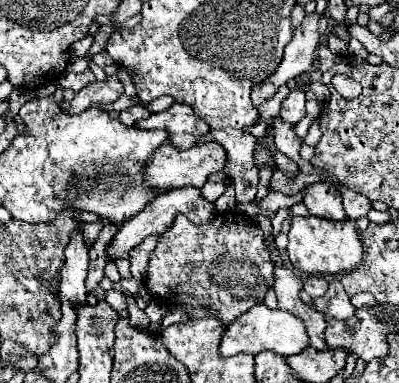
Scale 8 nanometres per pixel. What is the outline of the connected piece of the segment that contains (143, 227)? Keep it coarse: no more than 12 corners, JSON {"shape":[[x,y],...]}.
{"shape":[[195,186],[147,202],[121,224],[107,248],[111,260],[149,234],[163,234],[177,214],[207,222],[215,204]]}

